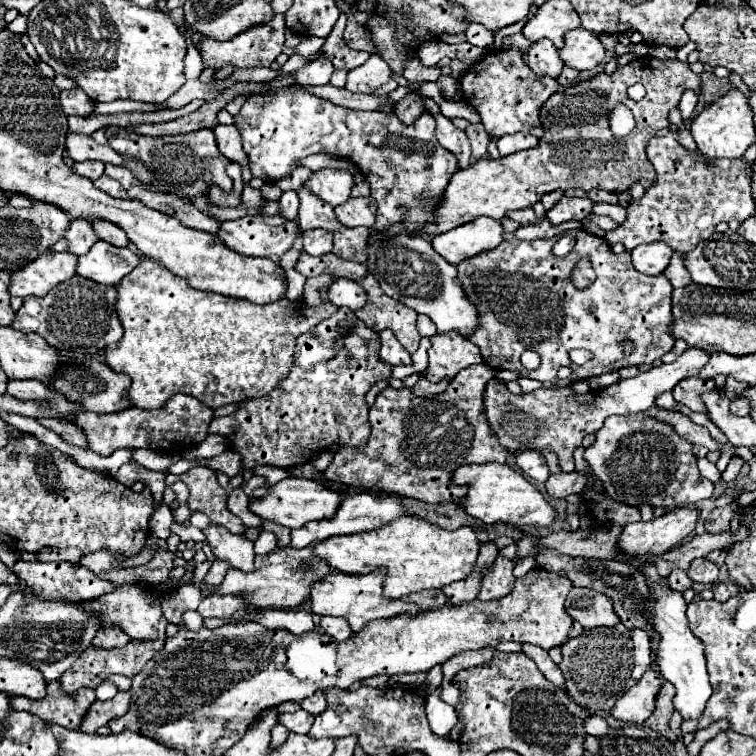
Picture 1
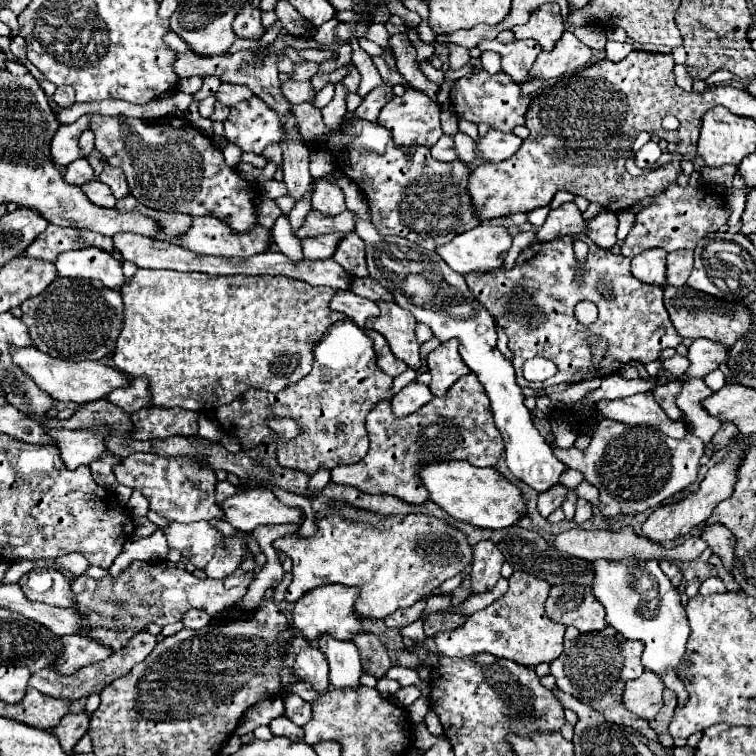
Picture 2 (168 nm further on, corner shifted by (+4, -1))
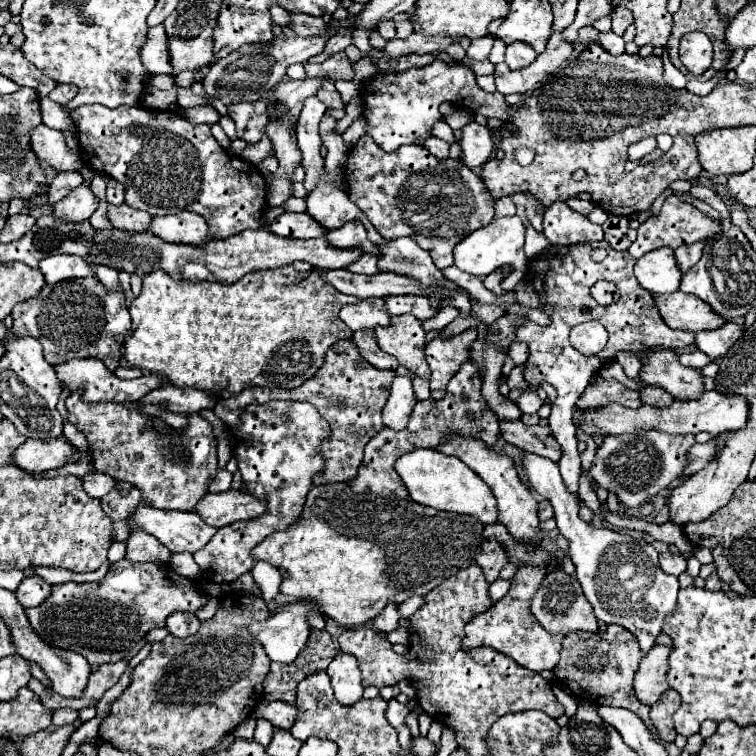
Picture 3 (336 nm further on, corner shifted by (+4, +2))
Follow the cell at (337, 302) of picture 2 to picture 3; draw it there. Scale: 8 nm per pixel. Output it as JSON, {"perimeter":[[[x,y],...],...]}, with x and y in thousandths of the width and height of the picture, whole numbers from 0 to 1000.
{"perimeter":[[[496,393],[496,396],[480,396],[472,403],[456,403],[448,411],[448,422],[464,435],[496,435],[496,433],[509,433],[517,430],[517,417],[509,406],[509,396]]]}

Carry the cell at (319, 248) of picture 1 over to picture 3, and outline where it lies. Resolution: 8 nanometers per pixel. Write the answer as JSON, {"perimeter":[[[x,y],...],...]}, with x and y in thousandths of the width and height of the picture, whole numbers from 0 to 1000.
{"perimeter":[[[467,290],[462,295],[456,295],[451,303],[443,303],[443,306],[435,306],[433,308],[433,316],[440,327],[448,327],[448,329],[467,329],[467,327],[475,327],[480,329],[483,335],[491,335],[493,329],[499,329],[488,316],[485,316],[485,306],[480,300],[480,295],[475,290]]]}

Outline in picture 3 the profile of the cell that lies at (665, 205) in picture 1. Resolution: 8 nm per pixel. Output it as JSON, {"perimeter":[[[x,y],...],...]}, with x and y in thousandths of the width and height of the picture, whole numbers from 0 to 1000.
{"perimeter":[[[896,258],[893,261],[882,261],[877,274],[874,274],[874,282],[869,287],[861,287],[856,290],[853,295],[848,295],[848,300],[843,303],[843,319],[835,321],[832,327],[832,335],[845,343],[848,337],[864,332],[864,329],[872,329],[872,327],[901,327],[901,324],[914,324],[914,321],[922,321],[922,319],[933,319],[938,313],[943,313],[946,308],[954,306],[954,298],[946,295],[943,290],[933,287],[925,276],[919,276],[917,271],[901,266]]]}

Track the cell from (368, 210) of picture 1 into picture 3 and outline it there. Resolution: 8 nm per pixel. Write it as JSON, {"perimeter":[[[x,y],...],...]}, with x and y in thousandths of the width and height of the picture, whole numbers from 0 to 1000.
{"perimeter":[[[380,279],[356,298],[356,306],[388,316],[414,316],[430,311],[430,303],[406,282],[380,282]]]}

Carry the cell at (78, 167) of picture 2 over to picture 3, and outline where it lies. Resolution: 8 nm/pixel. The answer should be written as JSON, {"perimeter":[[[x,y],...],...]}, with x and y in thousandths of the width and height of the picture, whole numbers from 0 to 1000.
{"perimeter":[[[86,226],[86,229],[75,229],[70,242],[62,250],[62,261],[65,269],[73,271],[75,266],[81,266],[86,258],[91,258],[99,247],[104,247],[110,242],[110,234],[104,226]]]}

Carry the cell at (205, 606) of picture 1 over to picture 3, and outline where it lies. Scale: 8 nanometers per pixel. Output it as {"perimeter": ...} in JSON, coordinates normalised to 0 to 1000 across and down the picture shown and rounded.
{"perimeter":[[[229,811],[229,813],[224,813],[224,821],[218,821],[224,840],[237,843],[237,845],[258,840],[263,827],[266,827],[266,821],[255,811]]]}

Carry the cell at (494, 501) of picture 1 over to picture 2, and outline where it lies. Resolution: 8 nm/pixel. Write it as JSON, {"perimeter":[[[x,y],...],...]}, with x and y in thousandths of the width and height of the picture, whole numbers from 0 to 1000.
{"perimeter":[[[581,611],[557,619],[557,635],[567,648],[567,661],[581,667],[602,688],[620,690],[634,698],[660,701],[687,690],[697,680],[692,651],[673,638],[657,619],[631,619],[620,611]]]}

